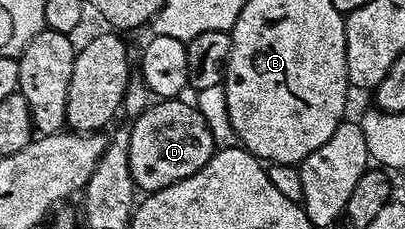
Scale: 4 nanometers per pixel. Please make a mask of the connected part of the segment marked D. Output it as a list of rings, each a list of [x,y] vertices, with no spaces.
[[[179,98],[156,101],[130,123],[129,172],[143,192],[169,188],[205,168],[215,154],[217,143],[207,118],[195,106]]]

